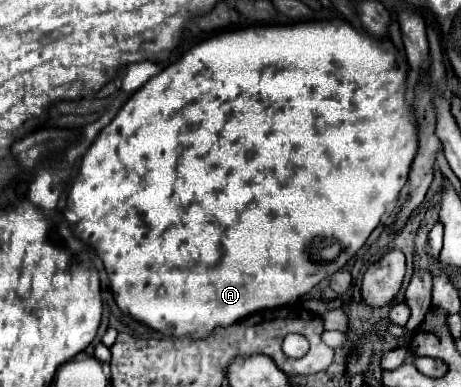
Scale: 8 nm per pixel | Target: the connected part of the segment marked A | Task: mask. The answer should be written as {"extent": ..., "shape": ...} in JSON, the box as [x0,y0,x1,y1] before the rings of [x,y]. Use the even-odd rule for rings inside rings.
{"extent":[62,19,418,337],"shape":[[[342,19],[306,21],[306,23],[296,23],[296,25],[266,25],[266,27],[256,25],[256,27],[224,31],[224,33],[218,33],[214,37],[208,37],[202,43],[194,45],[182,59],[168,65],[164,71],[160,71],[156,77],[152,77],[148,83],[144,83],[142,89],[138,89],[124,103],[124,107],[118,111],[118,115],[112,119],[112,123],[106,125],[98,133],[92,147],[82,157],[82,163],[80,163],[80,169],[78,169],[76,177],[70,183],[70,189],[68,189],[68,195],[66,195],[66,207],[62,211],[64,219],[70,223],[70,229],[78,239],[82,239],[86,245],[90,243],[90,247],[94,251],[100,251],[100,257],[104,261],[106,273],[108,273],[108,279],[110,279],[110,289],[114,293],[114,299],[116,299],[118,307],[124,313],[130,313],[134,319],[146,323],[148,327],[152,327],[152,329],[156,329],[156,331],[160,331],[164,335],[170,335],[170,337],[182,337],[182,335],[206,337],[206,333],[212,333],[214,327],[232,325],[234,321],[240,321],[240,317],[252,315],[252,313],[262,311],[262,309],[274,309],[274,307],[296,303],[304,293],[308,293],[312,289],[312,285],[318,285],[326,275],[340,271],[356,255],[356,251],[364,245],[364,241],[370,237],[370,233],[378,227],[382,215],[386,213],[388,203],[394,203],[398,199],[400,189],[404,187],[404,183],[408,179],[410,165],[412,165],[412,161],[416,157],[416,149],[418,149],[418,123],[416,123],[412,103],[406,101],[406,91],[408,91],[406,75],[408,75],[408,61],[404,59],[404,53],[394,53],[394,47],[392,47],[390,41],[382,43],[380,39],[354,29],[352,25],[348,25]]]}

